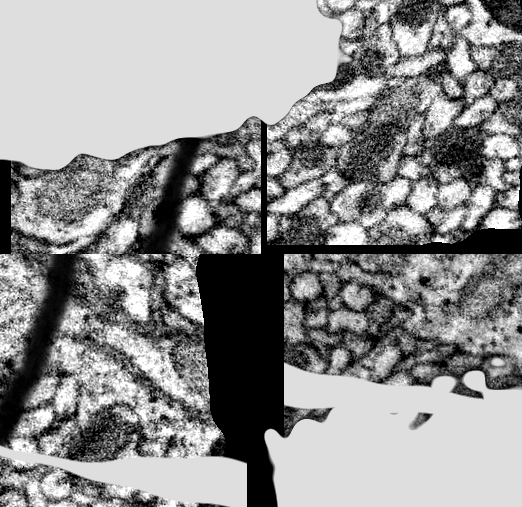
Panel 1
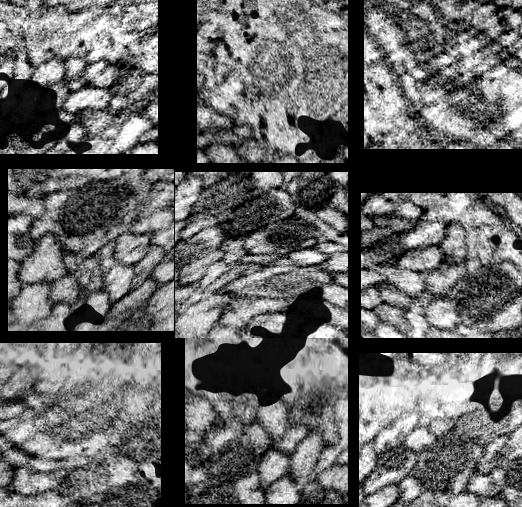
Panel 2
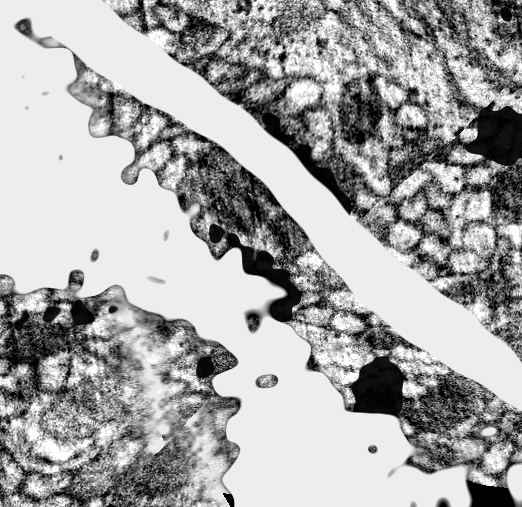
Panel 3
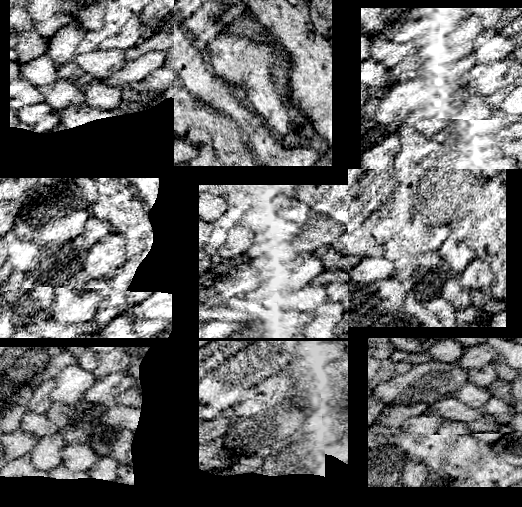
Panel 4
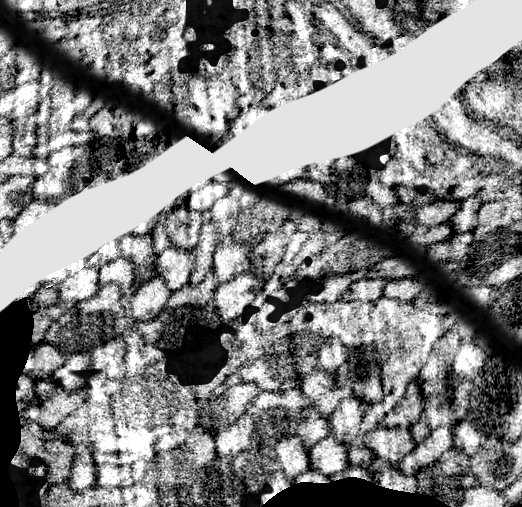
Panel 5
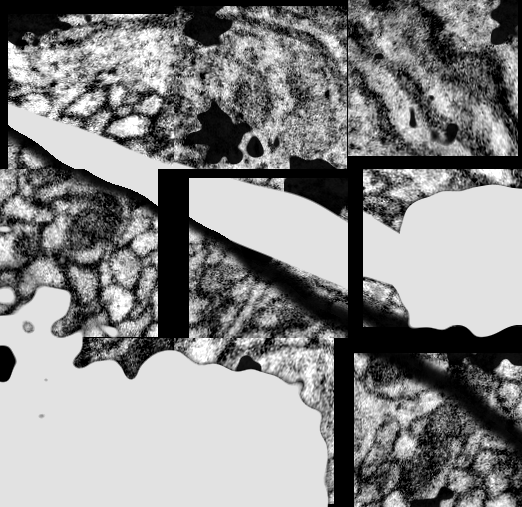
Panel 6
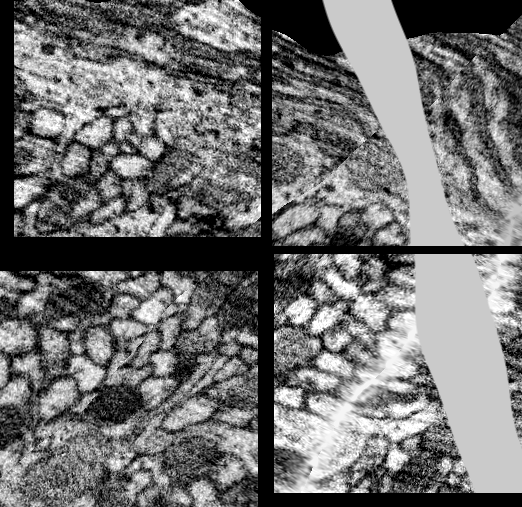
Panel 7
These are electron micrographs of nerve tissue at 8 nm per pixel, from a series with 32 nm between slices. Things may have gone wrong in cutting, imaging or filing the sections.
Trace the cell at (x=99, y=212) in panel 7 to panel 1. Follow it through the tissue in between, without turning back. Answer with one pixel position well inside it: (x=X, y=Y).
(x=340, y=358)

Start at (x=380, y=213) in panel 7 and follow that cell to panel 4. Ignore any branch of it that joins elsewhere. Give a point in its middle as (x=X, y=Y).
(x=457, y=257)

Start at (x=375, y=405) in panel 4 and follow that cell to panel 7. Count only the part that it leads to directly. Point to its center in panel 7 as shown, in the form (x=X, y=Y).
(x=195, y=412)

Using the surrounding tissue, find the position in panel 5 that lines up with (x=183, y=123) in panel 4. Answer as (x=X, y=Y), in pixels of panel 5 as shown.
(x=449, y=178)

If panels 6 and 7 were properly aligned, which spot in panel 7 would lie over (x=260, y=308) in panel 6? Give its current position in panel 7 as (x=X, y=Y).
(x=219, y=380)

